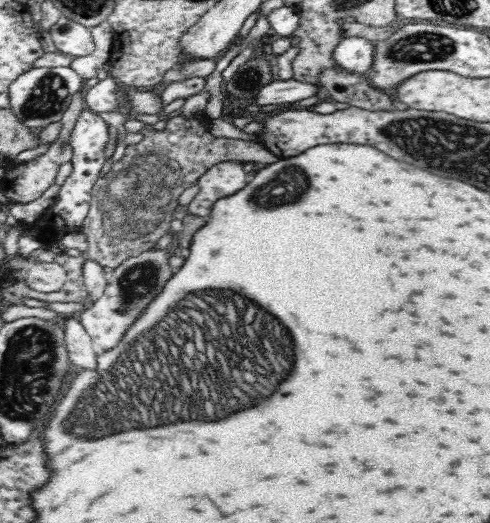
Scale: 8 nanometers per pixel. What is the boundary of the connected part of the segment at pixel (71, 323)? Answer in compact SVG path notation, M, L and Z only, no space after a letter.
M64 317L62 320L64 321L66 350L70 354L70 360L78 368L94 368L96 366L96 352L92 346L91 336L75 317Z

